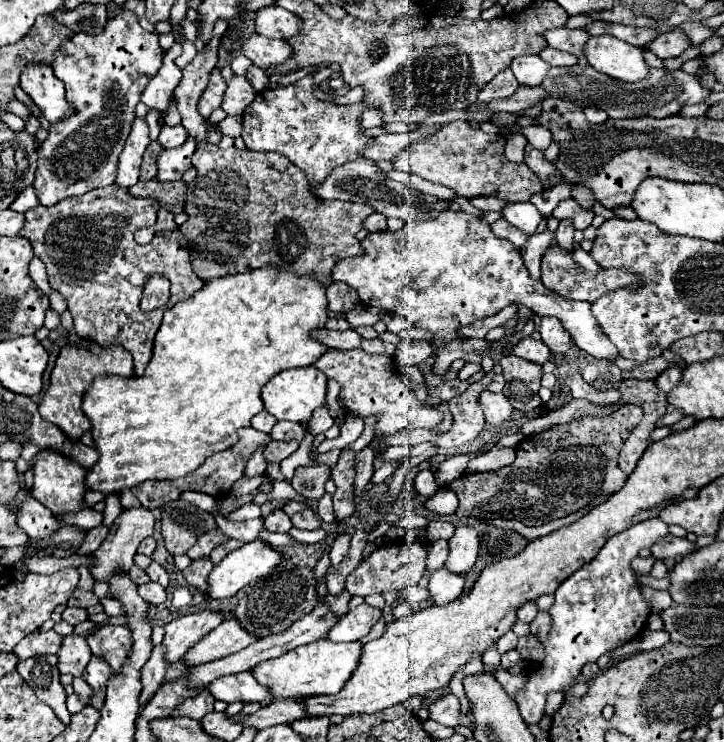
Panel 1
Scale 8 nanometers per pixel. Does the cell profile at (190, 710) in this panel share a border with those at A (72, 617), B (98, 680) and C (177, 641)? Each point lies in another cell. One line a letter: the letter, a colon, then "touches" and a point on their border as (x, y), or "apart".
A: apart
B: apart
C: apart

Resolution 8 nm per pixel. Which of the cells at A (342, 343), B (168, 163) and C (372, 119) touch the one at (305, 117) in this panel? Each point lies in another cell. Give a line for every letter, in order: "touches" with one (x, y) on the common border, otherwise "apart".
A: apart
B: apart
C: touches (359, 117)

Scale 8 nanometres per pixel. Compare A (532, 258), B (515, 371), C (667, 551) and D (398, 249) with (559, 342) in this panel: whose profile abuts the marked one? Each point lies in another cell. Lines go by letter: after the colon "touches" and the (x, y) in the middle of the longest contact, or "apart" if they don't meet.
A: apart
B: apart
C: apart
D: touches (562, 325)

